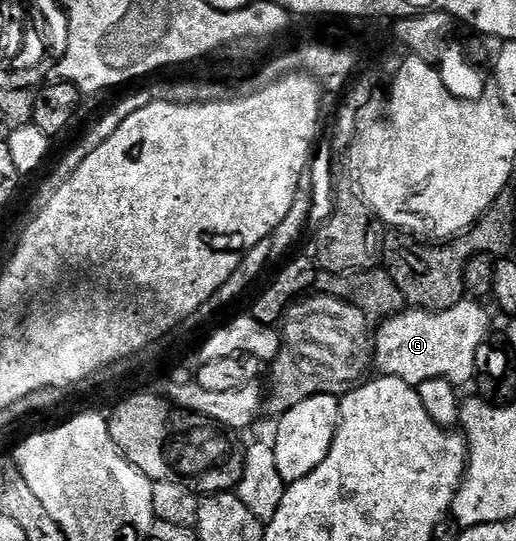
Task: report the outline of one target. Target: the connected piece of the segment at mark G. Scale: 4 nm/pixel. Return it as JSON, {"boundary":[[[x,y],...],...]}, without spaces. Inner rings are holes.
{"boundary":[[[466,298],[442,312],[404,310],[385,319],[377,328],[373,352],[376,371],[414,386],[431,378],[450,380],[458,386],[464,386],[468,380],[470,383],[477,370],[475,354],[491,332],[489,316],[481,307],[478,301]]]}

